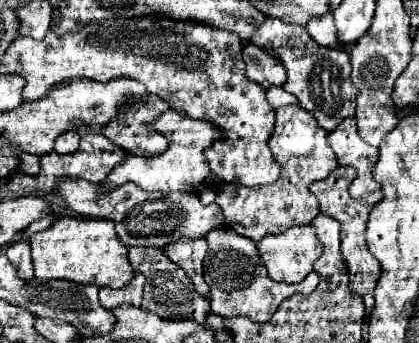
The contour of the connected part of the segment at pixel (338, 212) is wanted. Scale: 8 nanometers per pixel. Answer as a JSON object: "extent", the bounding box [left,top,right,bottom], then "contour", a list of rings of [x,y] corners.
{"extent":[309,166,383,296],"contour":[[[339,166],[337,170],[333,170],[329,174],[329,178],[325,178],[321,182],[313,182],[309,190],[319,198],[321,212],[335,218],[341,224],[341,252],[343,252],[343,258],[345,258],[347,270],[349,270],[349,288],[351,288],[351,292],[363,296],[363,294],[375,290],[377,278],[381,276],[381,268],[379,268],[377,258],[367,250],[365,226],[367,226],[367,218],[369,218],[371,208],[382,200],[383,193],[379,190],[365,194],[360,198],[353,198],[349,194],[349,186],[355,180],[355,176],[357,176],[357,172],[351,166]]]}

